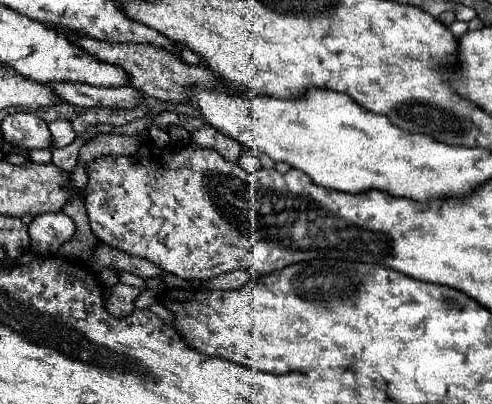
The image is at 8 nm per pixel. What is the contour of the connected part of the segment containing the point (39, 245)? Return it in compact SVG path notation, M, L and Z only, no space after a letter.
M63 212L39 214L29 224L31 248L37 254L53 256L61 244L69 242L75 236L75 232L77 232L75 222L67 214Z

